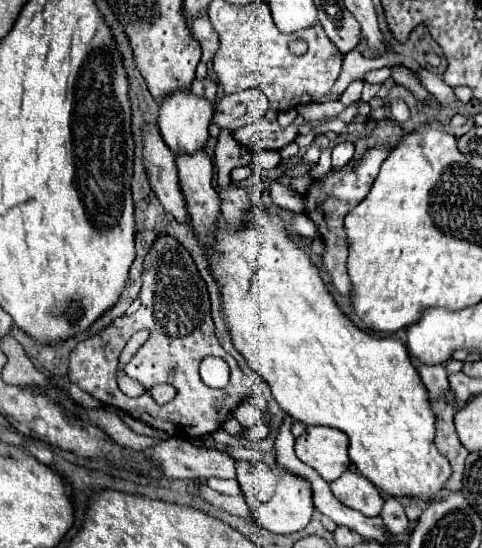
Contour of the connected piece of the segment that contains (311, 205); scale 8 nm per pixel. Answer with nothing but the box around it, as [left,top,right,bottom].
[304,147,390,295]

